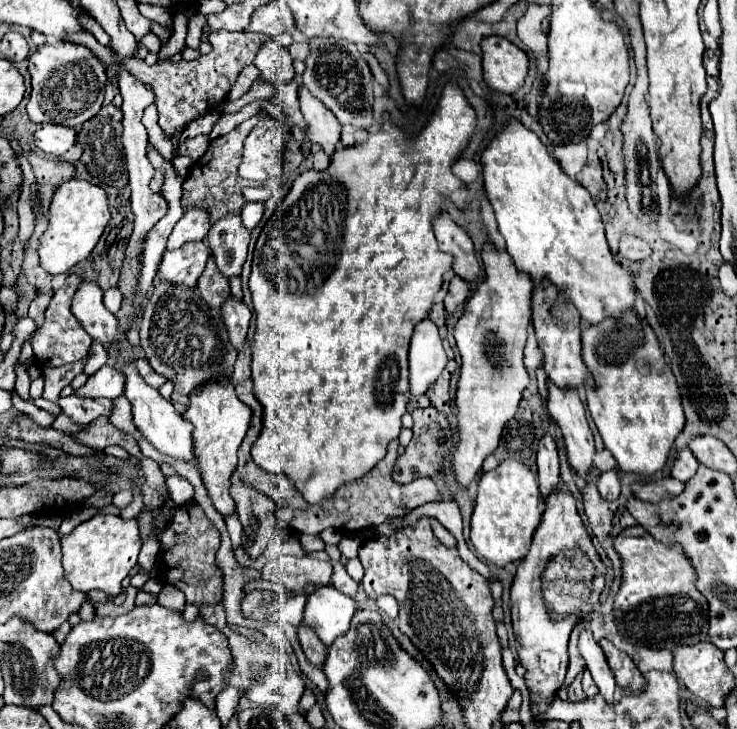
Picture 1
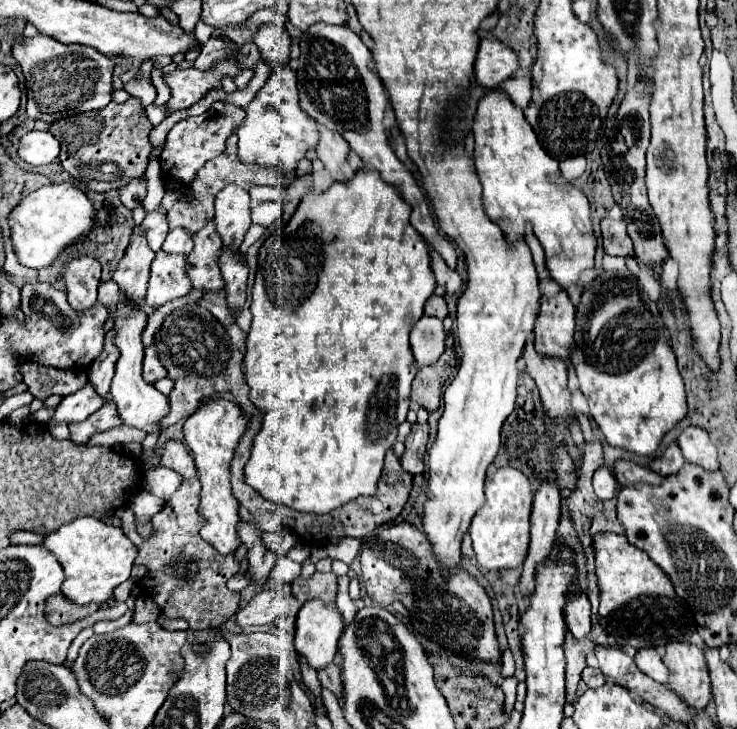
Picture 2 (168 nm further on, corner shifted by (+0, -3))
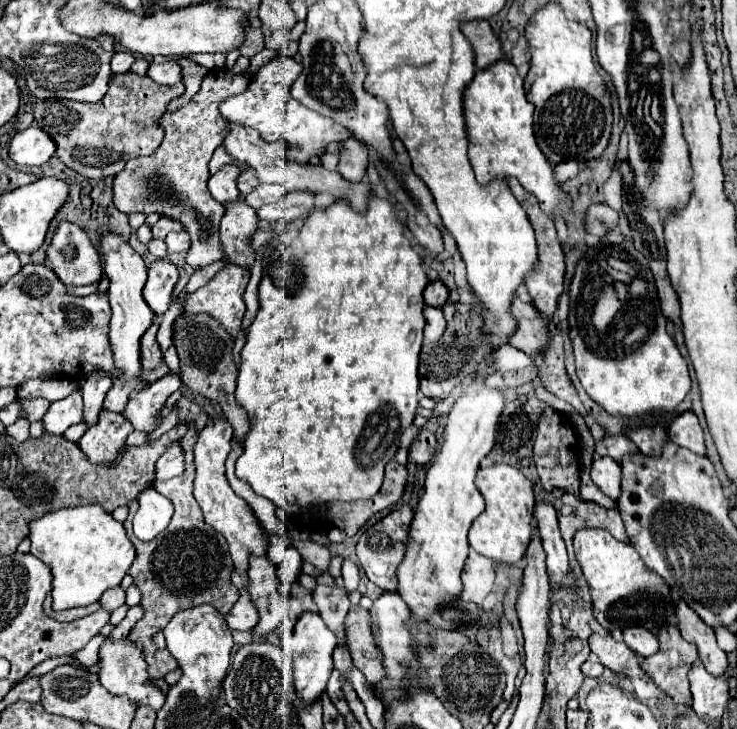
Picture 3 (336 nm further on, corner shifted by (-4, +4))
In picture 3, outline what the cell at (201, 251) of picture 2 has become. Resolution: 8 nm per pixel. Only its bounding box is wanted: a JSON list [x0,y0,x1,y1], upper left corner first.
[114,69,248,269]

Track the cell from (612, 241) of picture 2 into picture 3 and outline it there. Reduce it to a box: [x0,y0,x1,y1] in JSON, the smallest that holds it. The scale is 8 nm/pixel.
[586,205,618,237]

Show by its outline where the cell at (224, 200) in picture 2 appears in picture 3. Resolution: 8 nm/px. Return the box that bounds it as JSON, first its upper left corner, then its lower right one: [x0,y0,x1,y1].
[208,165,240,203]

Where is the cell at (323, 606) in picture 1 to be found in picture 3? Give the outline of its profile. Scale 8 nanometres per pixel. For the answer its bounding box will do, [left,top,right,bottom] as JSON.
[292,611,336,705]

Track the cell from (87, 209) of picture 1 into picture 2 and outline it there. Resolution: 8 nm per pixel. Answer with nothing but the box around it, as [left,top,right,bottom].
[10,184,94,270]

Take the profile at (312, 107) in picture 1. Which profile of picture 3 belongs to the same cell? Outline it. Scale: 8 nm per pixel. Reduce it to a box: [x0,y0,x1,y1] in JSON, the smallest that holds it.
[338,137,368,183]

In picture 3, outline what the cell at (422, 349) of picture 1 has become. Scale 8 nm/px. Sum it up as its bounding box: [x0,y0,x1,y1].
[424,307,446,341]

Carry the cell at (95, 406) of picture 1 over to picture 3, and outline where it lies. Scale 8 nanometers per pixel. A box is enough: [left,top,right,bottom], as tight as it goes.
[78,409,134,463]

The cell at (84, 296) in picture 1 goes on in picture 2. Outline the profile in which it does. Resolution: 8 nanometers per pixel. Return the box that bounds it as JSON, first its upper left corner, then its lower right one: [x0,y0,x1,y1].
[60,256,100,312]

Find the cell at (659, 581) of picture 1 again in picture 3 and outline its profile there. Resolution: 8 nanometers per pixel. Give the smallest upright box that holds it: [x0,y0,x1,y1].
[574,529,676,633]

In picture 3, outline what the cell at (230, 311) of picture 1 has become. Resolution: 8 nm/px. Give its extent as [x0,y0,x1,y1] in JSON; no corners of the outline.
[220,201,258,269]

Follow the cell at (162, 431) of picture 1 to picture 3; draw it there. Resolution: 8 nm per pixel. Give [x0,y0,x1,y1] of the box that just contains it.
[100,233,154,413]

